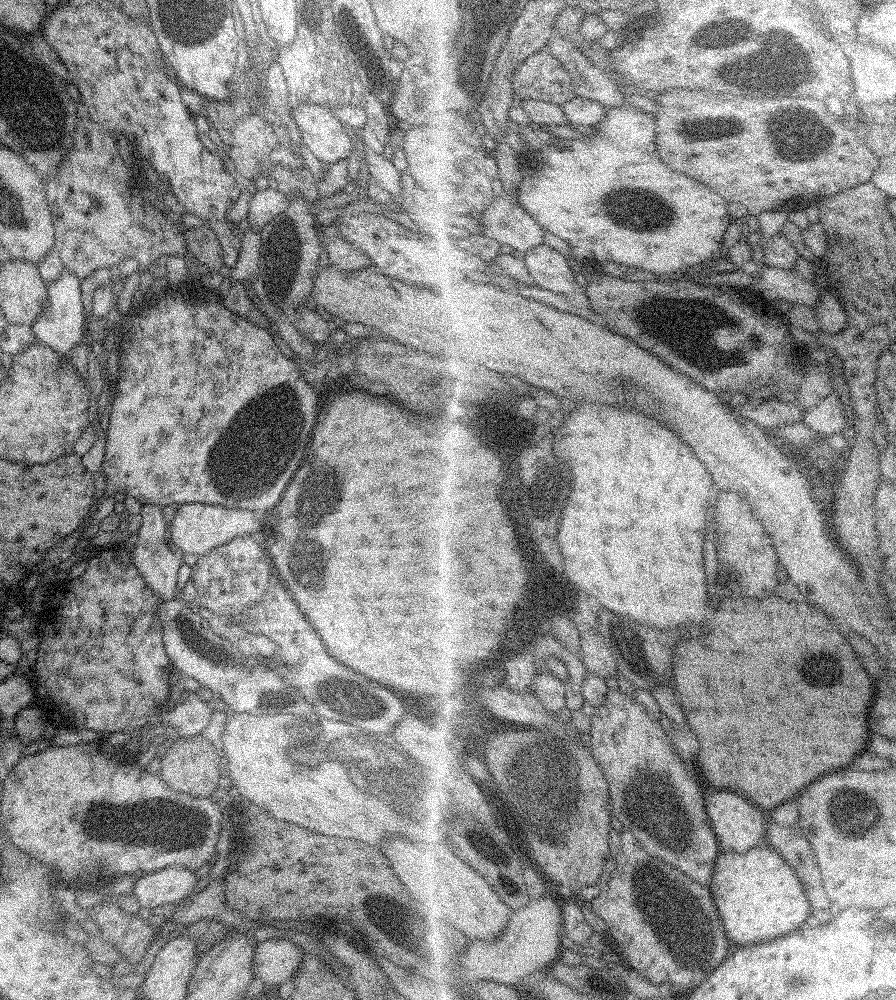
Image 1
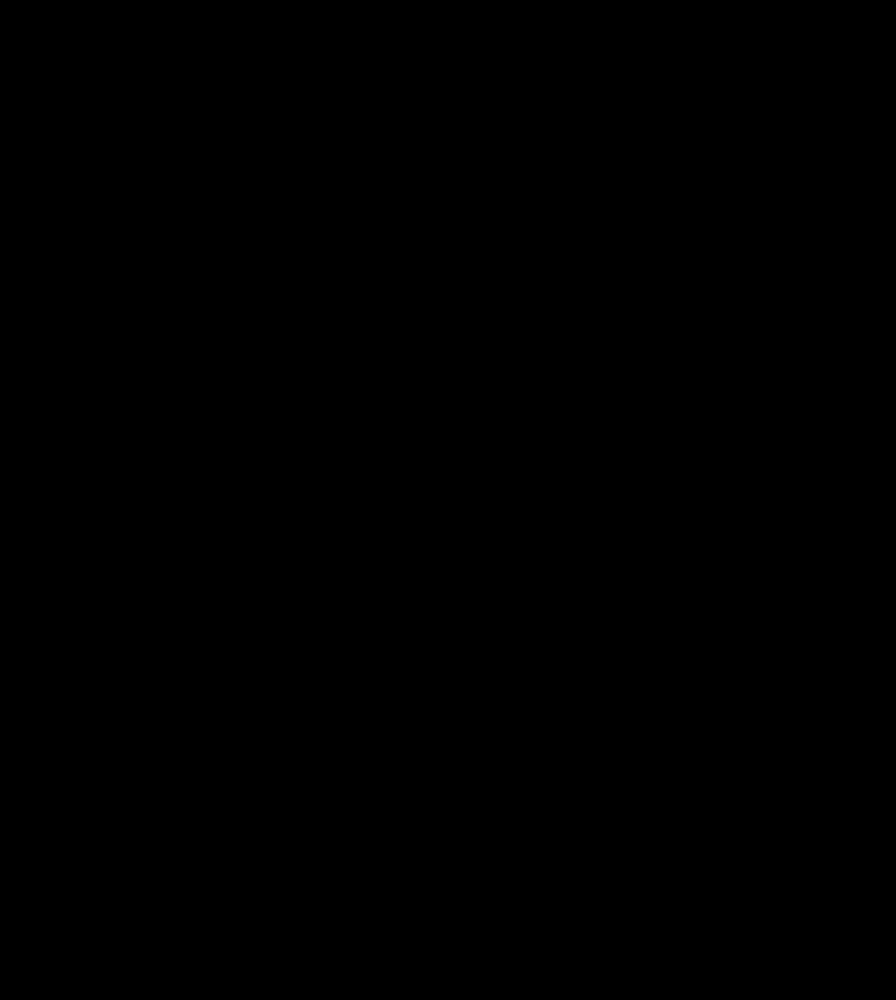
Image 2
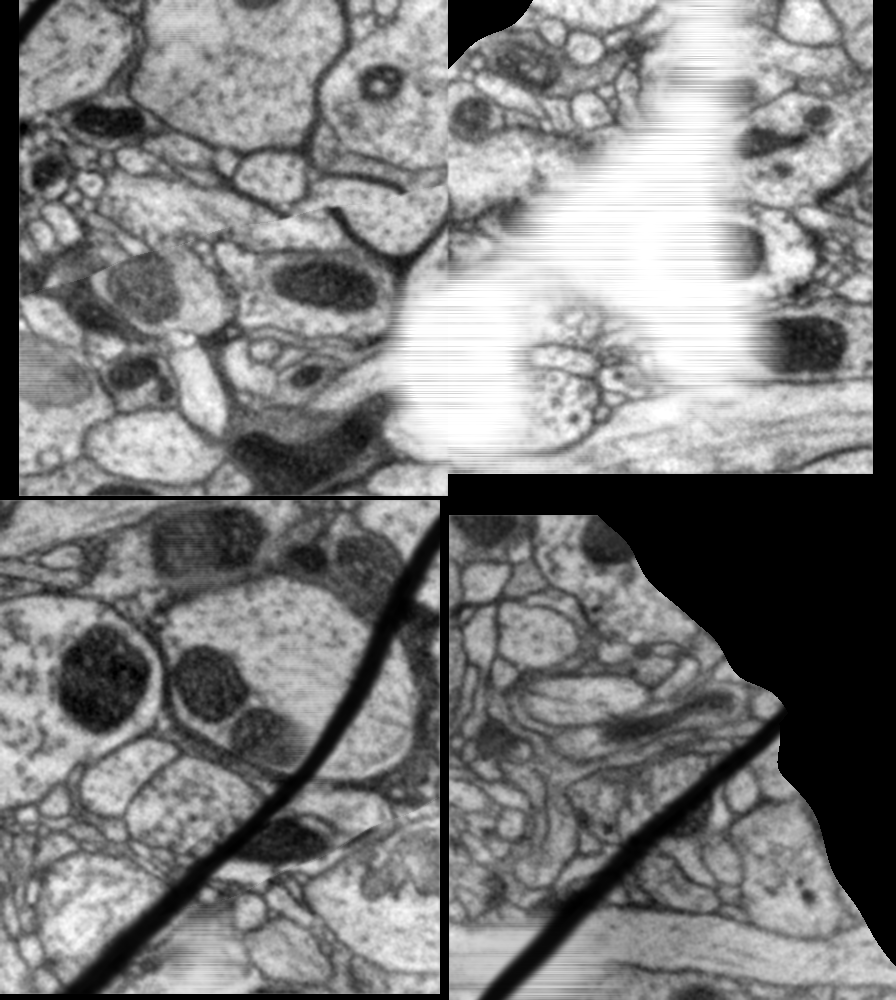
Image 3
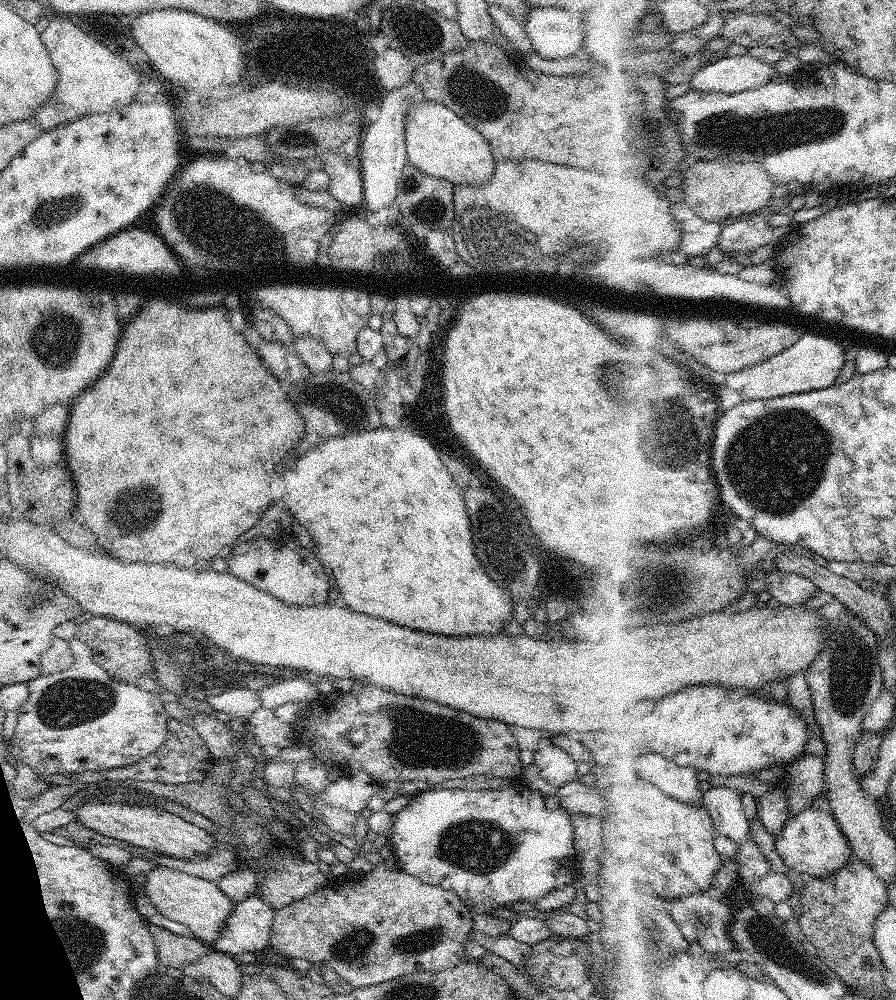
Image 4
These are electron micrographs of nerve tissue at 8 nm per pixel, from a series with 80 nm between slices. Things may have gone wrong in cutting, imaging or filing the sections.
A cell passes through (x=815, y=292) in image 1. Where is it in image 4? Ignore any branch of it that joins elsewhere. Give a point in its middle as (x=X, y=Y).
(x=350, y=792)

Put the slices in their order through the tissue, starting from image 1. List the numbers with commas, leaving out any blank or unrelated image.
1, 4, 3

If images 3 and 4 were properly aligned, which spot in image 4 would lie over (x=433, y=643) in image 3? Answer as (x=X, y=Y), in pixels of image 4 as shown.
(x=413, y=391)

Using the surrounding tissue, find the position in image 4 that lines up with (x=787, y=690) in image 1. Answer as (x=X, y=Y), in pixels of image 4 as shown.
(x=172, y=464)

